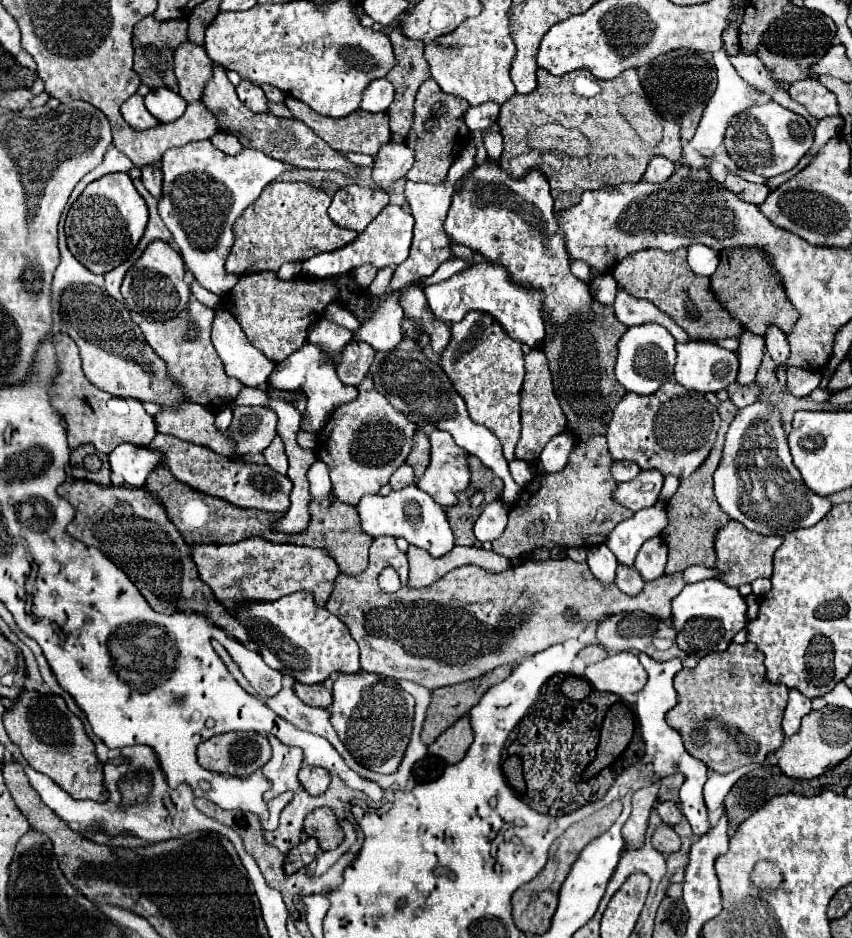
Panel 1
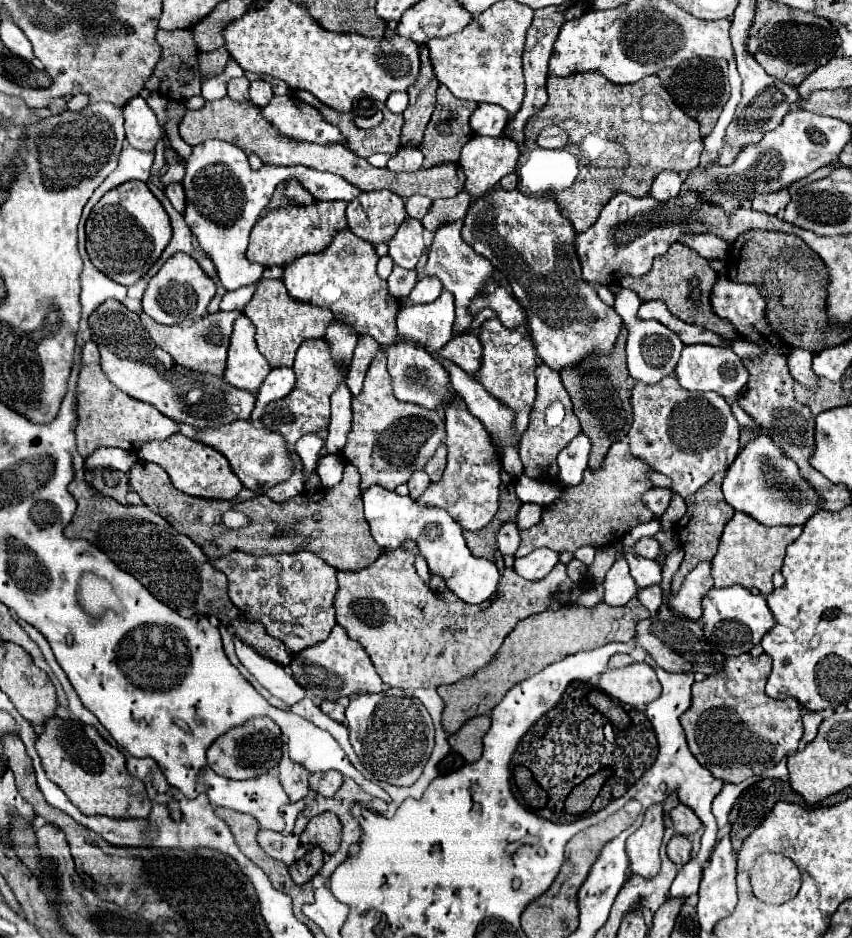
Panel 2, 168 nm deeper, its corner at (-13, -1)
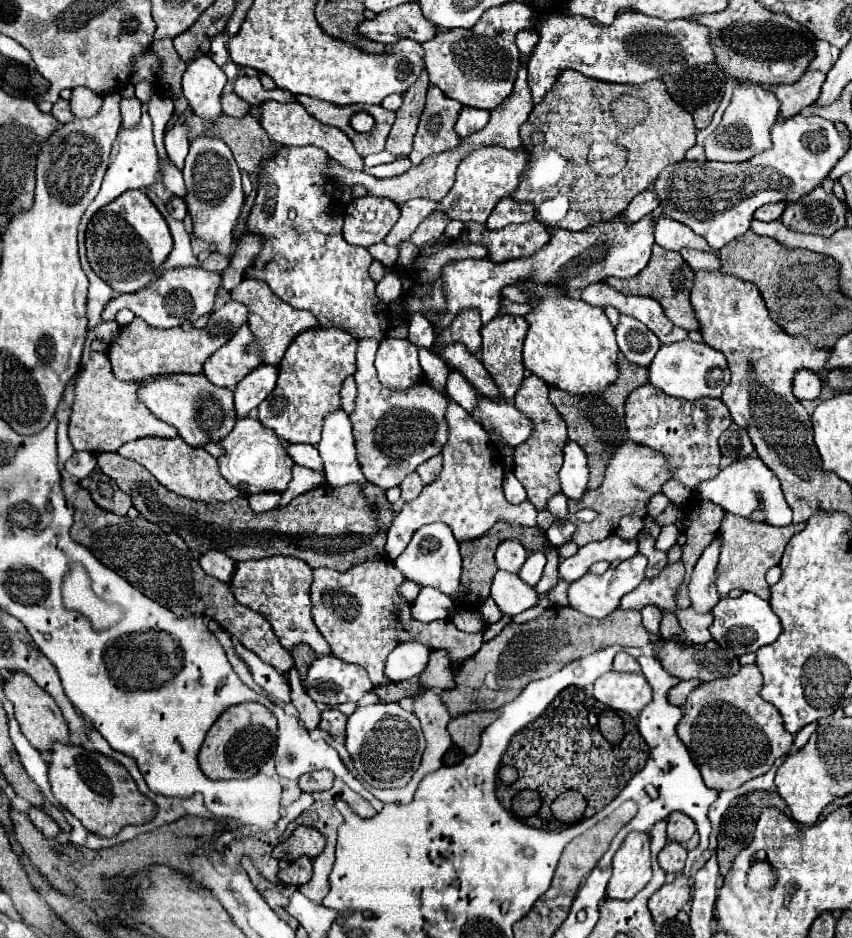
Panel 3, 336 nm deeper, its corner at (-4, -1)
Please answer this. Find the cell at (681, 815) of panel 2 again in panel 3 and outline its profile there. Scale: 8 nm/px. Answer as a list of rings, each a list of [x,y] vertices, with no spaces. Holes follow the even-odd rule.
[[[671,813],[667,817],[667,837],[677,843],[685,843],[695,833],[695,823],[685,813]]]

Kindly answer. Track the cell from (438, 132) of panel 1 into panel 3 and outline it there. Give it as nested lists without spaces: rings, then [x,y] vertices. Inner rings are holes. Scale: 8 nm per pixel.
[[[435,85],[427,91],[427,105],[415,133],[413,151],[409,159],[413,165],[419,165],[425,157],[453,151],[459,145],[459,135],[455,133],[455,121],[463,105],[445,97]]]

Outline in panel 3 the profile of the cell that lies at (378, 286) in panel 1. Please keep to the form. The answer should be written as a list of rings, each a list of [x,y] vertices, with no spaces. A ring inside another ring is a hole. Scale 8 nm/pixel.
[[[387,269],[383,279],[377,283],[377,295],[385,301],[385,303],[391,303],[393,299],[397,299],[403,291],[403,285],[401,285],[401,277],[393,271],[393,269]]]

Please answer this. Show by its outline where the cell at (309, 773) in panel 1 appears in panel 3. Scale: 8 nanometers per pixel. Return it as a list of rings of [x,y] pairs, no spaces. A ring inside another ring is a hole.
[[[313,771],[307,773],[303,777],[299,777],[299,789],[307,791],[307,793],[315,793],[315,791],[325,791],[329,787],[333,787],[333,779],[335,775],[331,771]]]

